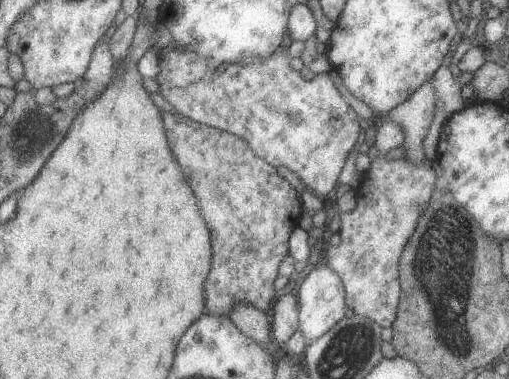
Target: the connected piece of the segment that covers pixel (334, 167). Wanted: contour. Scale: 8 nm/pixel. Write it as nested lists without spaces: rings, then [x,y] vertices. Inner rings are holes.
[[[291,39],[284,42],[272,57],[246,61],[246,64],[244,61],[228,64],[216,60],[216,57],[208,58],[197,52],[180,52],[173,48],[161,56],[161,73],[157,82],[161,87],[160,94],[166,96],[182,114],[194,118],[196,122],[218,126],[246,138],[254,150],[262,154],[262,158],[274,166],[292,168],[307,188],[323,199],[340,186],[338,178],[344,172],[350,152],[363,141],[362,117],[348,104],[344,93],[328,72],[306,80],[301,71],[294,70]]]

